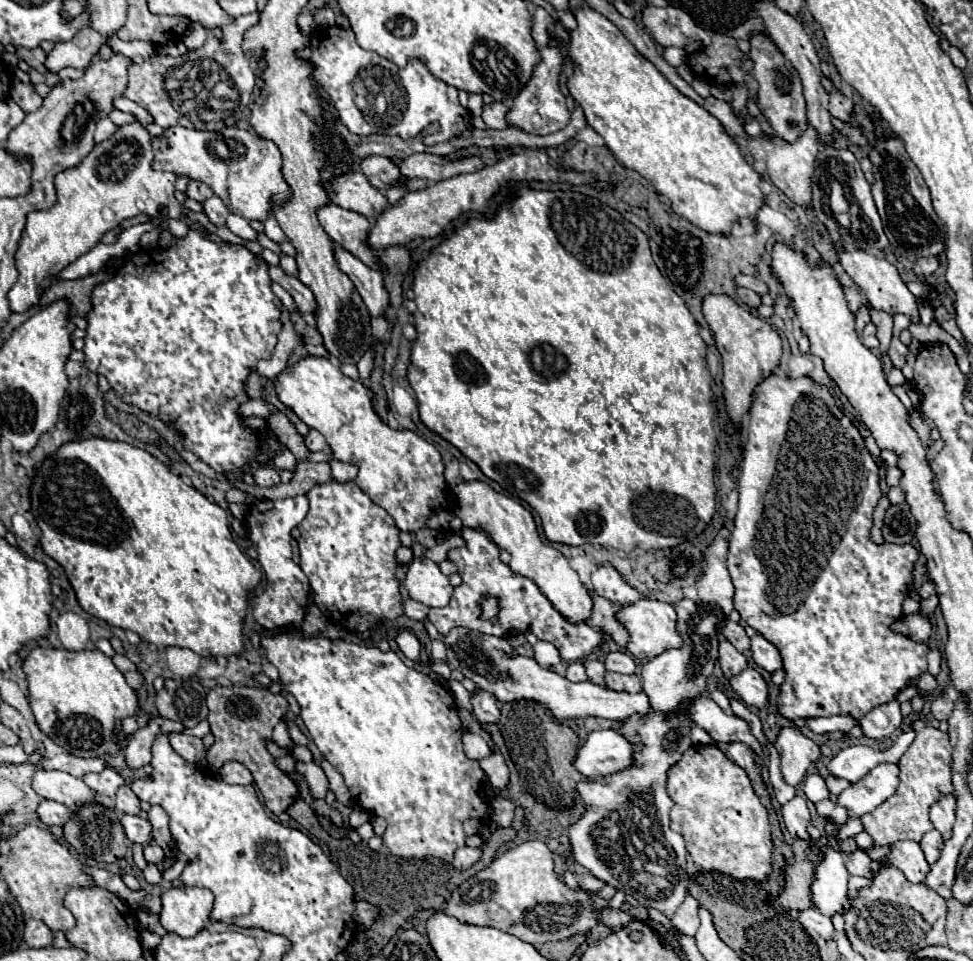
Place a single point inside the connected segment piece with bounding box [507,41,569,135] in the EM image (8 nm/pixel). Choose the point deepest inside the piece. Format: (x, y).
(539, 107)

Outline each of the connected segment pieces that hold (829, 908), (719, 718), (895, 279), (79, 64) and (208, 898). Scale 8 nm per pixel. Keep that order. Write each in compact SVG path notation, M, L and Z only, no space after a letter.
M833 817L825 819L825 837L829 845L823 849L823 859L815 863L815 881L811 885L813 907L825 915L843 915L849 909L847 897L847 879L845 853L839 849L837 835L843 829L843 823L837 823Z
M703 697L695 699L691 703L691 715L693 715L693 723L703 727L717 743L741 741L749 745L757 755L763 753L761 743L751 735L749 725L735 715L723 713L723 709L715 701Z
M843 249L843 251L837 253L837 259L843 265L843 269L847 271L847 275L855 281L855 285L859 285L859 289L863 291L863 295L869 299L869 305L871 307L875 307L877 311L887 311L891 315L905 313L913 321L919 321L917 299L909 293L907 285L901 281L895 265L891 265L887 259L869 255L867 251L845 251Z
M83 27L71 41L55 43L55 47L47 53L45 67L51 73L59 73L65 67L85 69L95 59L103 41L105 39L93 27Z
M177 887L161 895L159 921L167 933L193 937L209 919L213 895L199 887Z

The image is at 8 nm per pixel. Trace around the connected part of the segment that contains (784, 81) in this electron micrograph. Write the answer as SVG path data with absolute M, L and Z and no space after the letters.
M753 33L747 41L751 43L747 55L753 61L753 77L759 83L757 105L773 131L781 139L793 143L807 129L807 105L803 105L803 85L799 85L799 73L795 73L795 69L787 65L787 59L783 57L783 53L779 53L777 45L769 37Z

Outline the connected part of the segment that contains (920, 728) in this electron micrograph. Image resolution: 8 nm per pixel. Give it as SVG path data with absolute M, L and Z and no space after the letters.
M917 721L913 725L917 731L915 741L909 745L909 749L899 759L899 787L897 791L881 803L875 811L861 817L863 829L871 835L875 847L885 847L901 839L921 841L921 837L933 829L929 821L929 809L943 797L943 793L955 793L955 787L951 785L951 743L947 733L925 725Z

